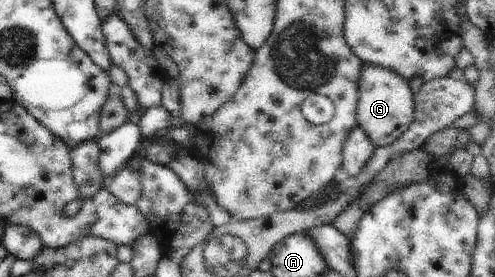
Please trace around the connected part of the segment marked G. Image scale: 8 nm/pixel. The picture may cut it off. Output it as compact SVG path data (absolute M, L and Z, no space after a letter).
M364 64L360 72L356 118L359 127L368 134L375 147L394 144L410 128L415 117L414 96L408 80L404 80L400 74L389 68Z

